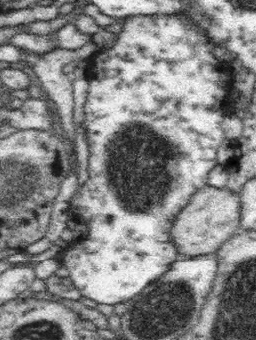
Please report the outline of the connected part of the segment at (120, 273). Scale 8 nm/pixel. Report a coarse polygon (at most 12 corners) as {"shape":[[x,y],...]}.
{"shape":[[185,16],[86,65],[88,233],[58,257],[127,303],[227,138],[233,65]]}

